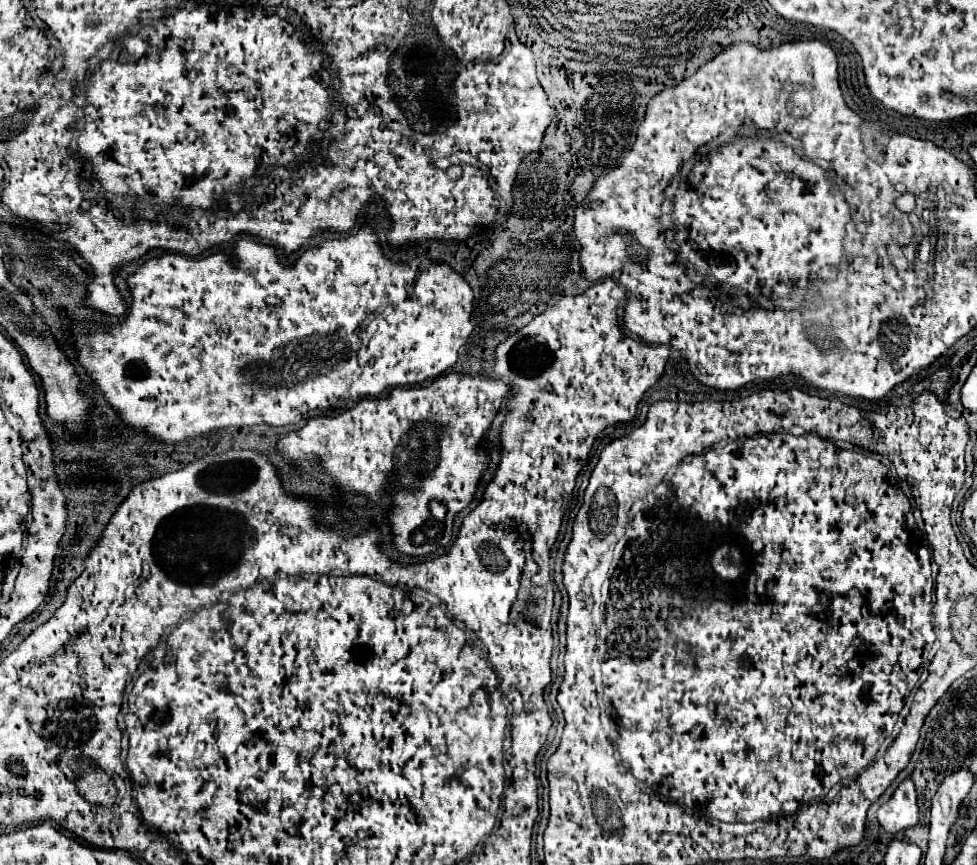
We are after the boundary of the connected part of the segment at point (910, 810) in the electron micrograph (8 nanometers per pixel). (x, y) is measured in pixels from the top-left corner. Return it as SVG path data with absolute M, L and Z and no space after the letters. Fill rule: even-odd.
M904 779L894 791L894 795L880 805L878 821L882 829L890 835L898 835L918 823L916 787L912 779Z

